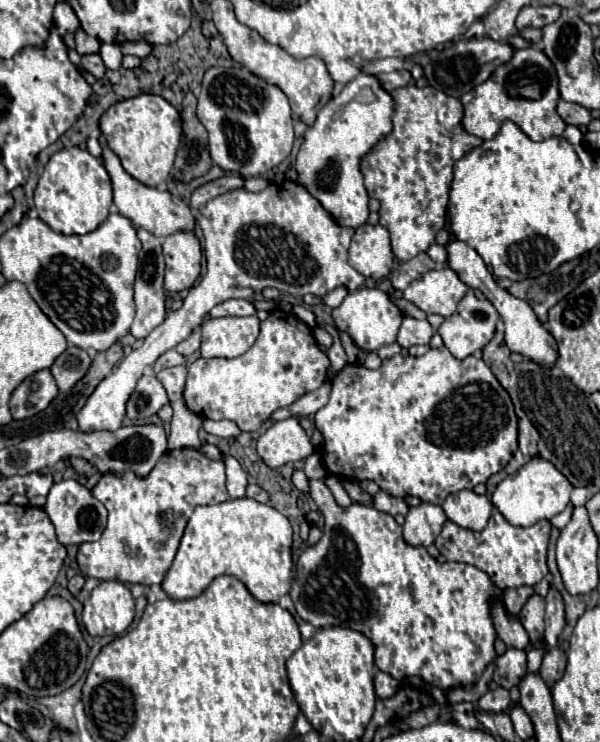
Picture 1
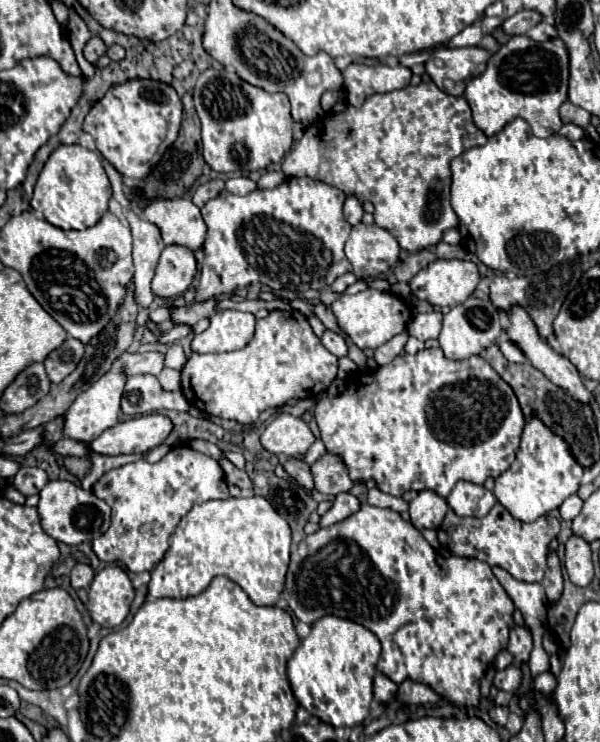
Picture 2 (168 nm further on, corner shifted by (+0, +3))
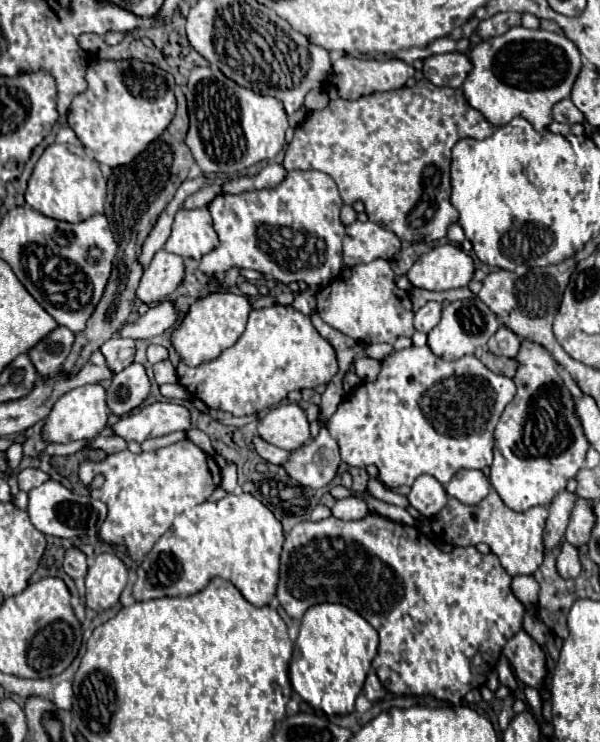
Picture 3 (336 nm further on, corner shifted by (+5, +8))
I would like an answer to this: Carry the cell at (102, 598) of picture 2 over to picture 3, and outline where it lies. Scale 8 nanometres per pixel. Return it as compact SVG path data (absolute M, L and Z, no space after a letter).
M113 553L97 555L85 575L87 607L93 611L111 609L119 601L119 595L125 589L125 585L127 585L125 563Z

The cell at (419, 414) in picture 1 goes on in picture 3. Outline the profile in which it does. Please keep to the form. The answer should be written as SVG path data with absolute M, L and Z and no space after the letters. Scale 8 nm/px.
M427 345L393 351L383 359L379 379L363 383L349 393L329 419L329 433L337 439L341 459L351 467L377 465L379 477L389 487L411 485L419 475L433 475L439 483L449 479L459 469L483 469L493 461L493 429L515 395L515 383L489 371L475 355L465 355L457 361L443 361L431 353Z

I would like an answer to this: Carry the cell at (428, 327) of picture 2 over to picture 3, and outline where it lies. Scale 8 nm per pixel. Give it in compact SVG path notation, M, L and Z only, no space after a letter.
M427 301L427 303L415 313L415 329L417 329L417 331L423 331L423 333L429 333L429 331L439 323L441 311L443 311L443 305L441 305L441 303L437 303L437 301Z

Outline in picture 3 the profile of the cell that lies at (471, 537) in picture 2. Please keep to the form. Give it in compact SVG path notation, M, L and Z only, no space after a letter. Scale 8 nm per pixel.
M491 491L477 505L463 505L461 501L455 501L455 497L451 497L449 503L431 519L431 529L443 543L455 547L487 543L491 551L499 557L503 569L515 577L515 575L533 575L537 567L543 563L545 521L547 521L545 507L531 507L519 513L509 509L501 501L501 497L495 491Z

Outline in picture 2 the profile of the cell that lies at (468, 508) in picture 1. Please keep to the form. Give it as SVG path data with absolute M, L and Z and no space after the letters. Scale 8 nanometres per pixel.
M460 480L446 498L446 502L458 516L482 518L496 504L496 498L484 486Z

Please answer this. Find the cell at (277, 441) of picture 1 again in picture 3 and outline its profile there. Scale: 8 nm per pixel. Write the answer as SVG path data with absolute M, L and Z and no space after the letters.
M281 403L261 417L257 433L267 443L293 451L309 439L309 421L297 403Z

